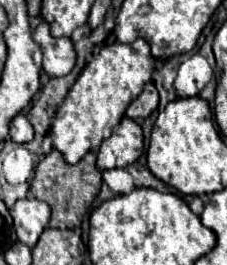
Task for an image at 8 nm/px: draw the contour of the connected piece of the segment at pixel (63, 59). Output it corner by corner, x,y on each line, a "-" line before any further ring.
41,22
33,30
33,40
43,50
43,70
49,76
67,76
75,66
75,50
71,38
53,38
49,24

